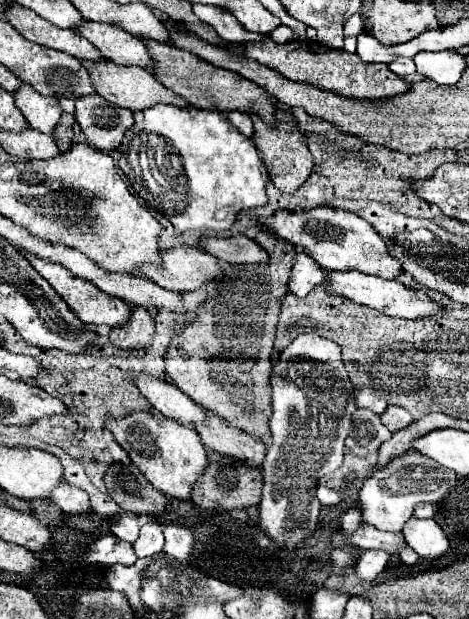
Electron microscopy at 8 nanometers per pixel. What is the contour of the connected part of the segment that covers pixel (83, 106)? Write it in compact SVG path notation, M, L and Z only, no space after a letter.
M98 94L78 98L74 116L86 134L88 144L98 150L116 150L124 132L134 124L130 110L114 106Z

